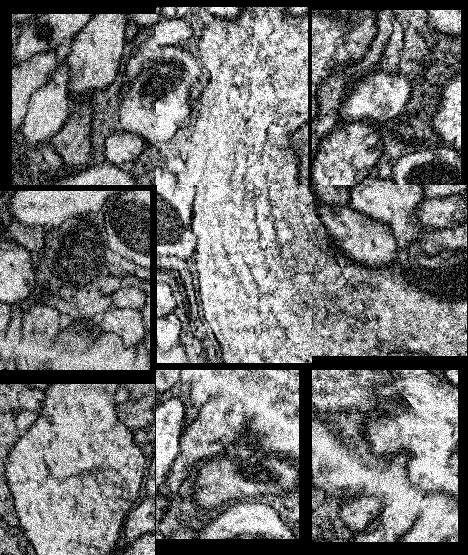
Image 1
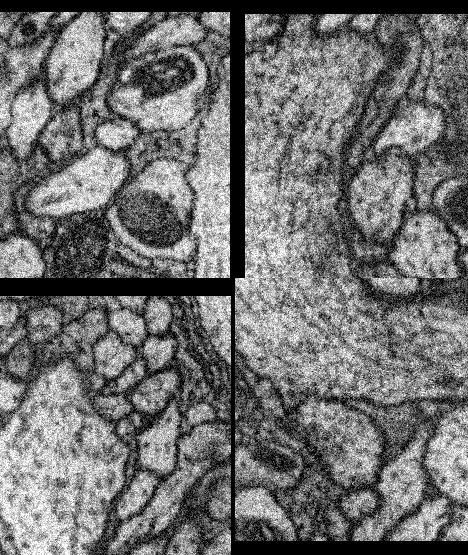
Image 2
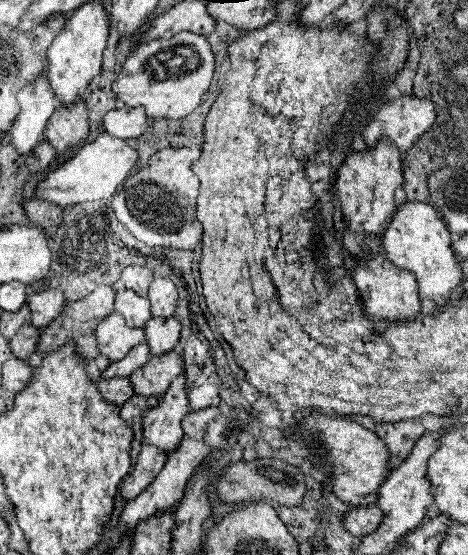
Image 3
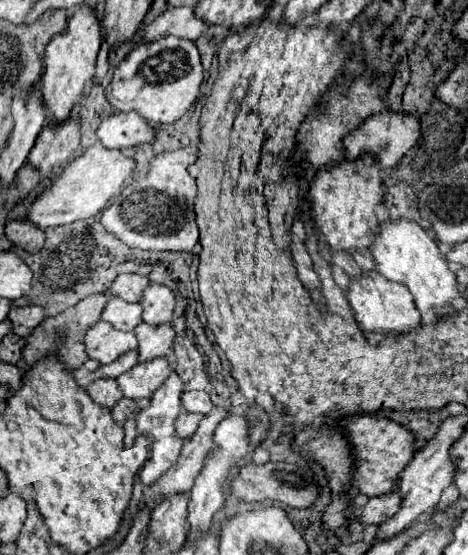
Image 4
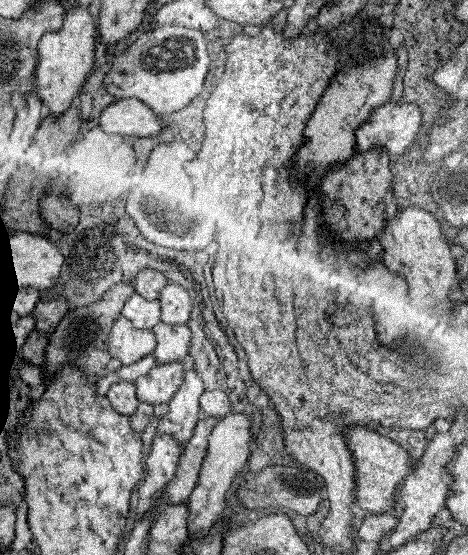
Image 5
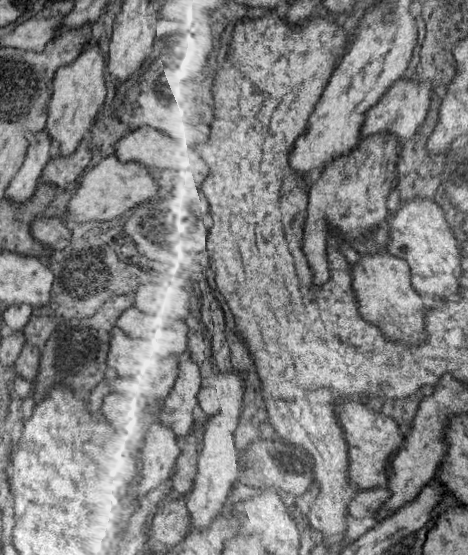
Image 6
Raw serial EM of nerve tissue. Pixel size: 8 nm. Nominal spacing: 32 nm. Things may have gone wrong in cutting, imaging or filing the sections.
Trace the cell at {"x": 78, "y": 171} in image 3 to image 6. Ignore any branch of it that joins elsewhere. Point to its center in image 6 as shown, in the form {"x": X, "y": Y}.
{"x": 112, "y": 188}

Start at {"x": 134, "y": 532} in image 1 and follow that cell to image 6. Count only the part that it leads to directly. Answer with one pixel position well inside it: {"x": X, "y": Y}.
{"x": 161, "y": 456}

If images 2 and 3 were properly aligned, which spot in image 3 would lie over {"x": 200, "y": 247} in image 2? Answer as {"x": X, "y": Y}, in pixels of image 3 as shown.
{"x": 204, "y": 236}

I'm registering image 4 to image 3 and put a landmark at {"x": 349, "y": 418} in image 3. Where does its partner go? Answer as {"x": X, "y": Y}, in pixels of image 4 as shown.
{"x": 369, "y": 413}

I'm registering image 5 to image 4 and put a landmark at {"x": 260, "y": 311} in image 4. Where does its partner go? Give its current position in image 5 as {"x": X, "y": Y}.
{"x": 277, "y": 301}

